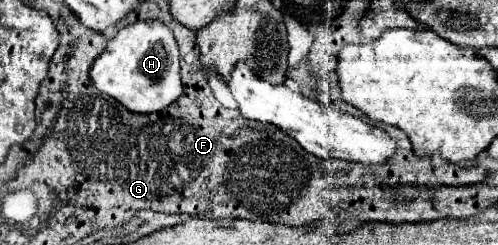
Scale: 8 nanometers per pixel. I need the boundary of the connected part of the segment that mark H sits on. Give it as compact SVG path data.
M145 20L125 26L109 40L105 52L91 66L91 84L115 98L135 114L155 114L171 106L183 94L179 74L179 48L173 32L159 20Z

